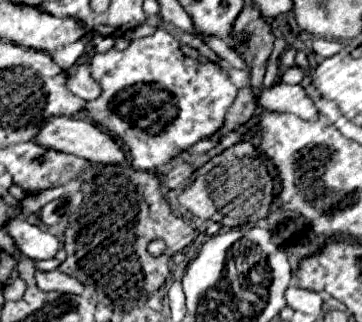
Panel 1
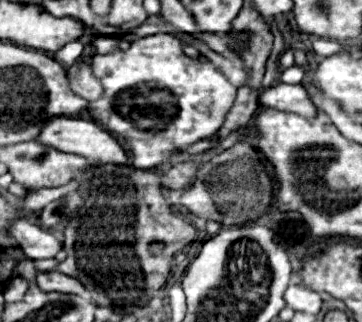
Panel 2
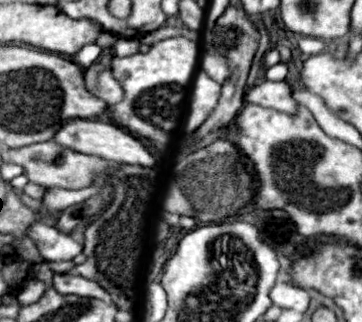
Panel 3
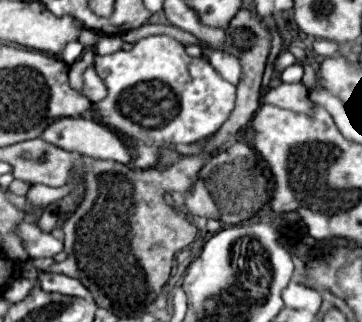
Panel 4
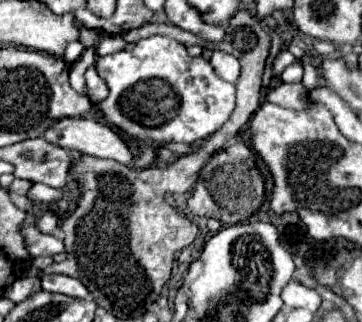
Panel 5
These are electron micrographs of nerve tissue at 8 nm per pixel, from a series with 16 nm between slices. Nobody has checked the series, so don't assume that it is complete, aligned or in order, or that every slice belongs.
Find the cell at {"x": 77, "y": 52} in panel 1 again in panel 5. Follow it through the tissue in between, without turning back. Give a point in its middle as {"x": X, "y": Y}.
{"x": 74, "y": 51}

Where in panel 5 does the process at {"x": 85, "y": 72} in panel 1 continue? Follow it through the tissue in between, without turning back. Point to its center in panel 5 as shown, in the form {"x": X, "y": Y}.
{"x": 96, "y": 87}

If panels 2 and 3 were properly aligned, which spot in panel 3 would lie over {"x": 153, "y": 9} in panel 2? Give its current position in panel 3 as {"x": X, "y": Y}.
{"x": 170, "y": 11}

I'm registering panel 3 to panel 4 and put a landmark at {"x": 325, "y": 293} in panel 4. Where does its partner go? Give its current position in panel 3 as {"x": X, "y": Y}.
{"x": 313, "y": 291}

